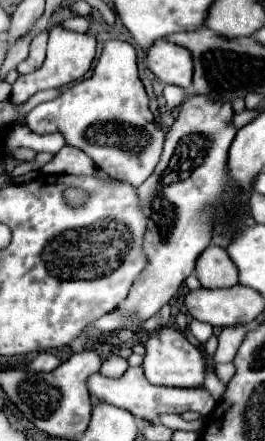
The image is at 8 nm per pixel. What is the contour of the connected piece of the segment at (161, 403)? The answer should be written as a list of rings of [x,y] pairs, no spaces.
[[[129,366],[127,372],[119,378],[107,378],[99,372],[91,374],[91,378],[87,380],[87,388],[89,388],[89,394],[95,396],[97,400],[107,402],[107,404],[117,406],[117,408],[125,408],[133,416],[137,416],[145,422],[157,422],[161,414],[183,414],[187,410],[209,416],[213,412],[213,408],[217,406],[217,402],[211,398],[211,394],[207,390],[171,390],[165,386],[151,384],[145,378],[141,366]]]

